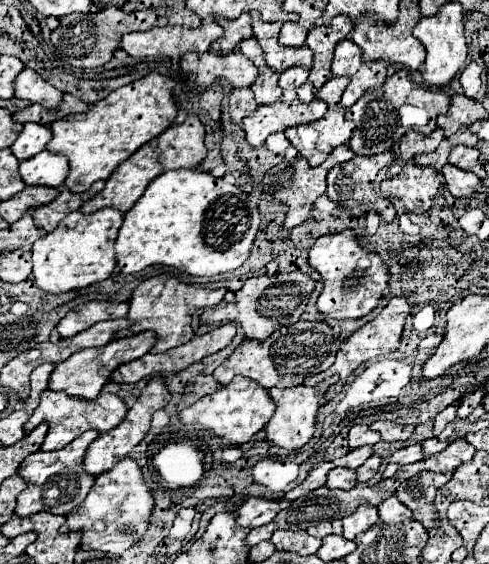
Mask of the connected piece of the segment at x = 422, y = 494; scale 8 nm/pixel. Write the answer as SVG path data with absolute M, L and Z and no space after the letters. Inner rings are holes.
M419 472L397 488L397 498L413 512L413 518L421 522L427 530L435 528L439 522L439 516L435 514L435 494L439 486L443 486L449 478L451 474Z

